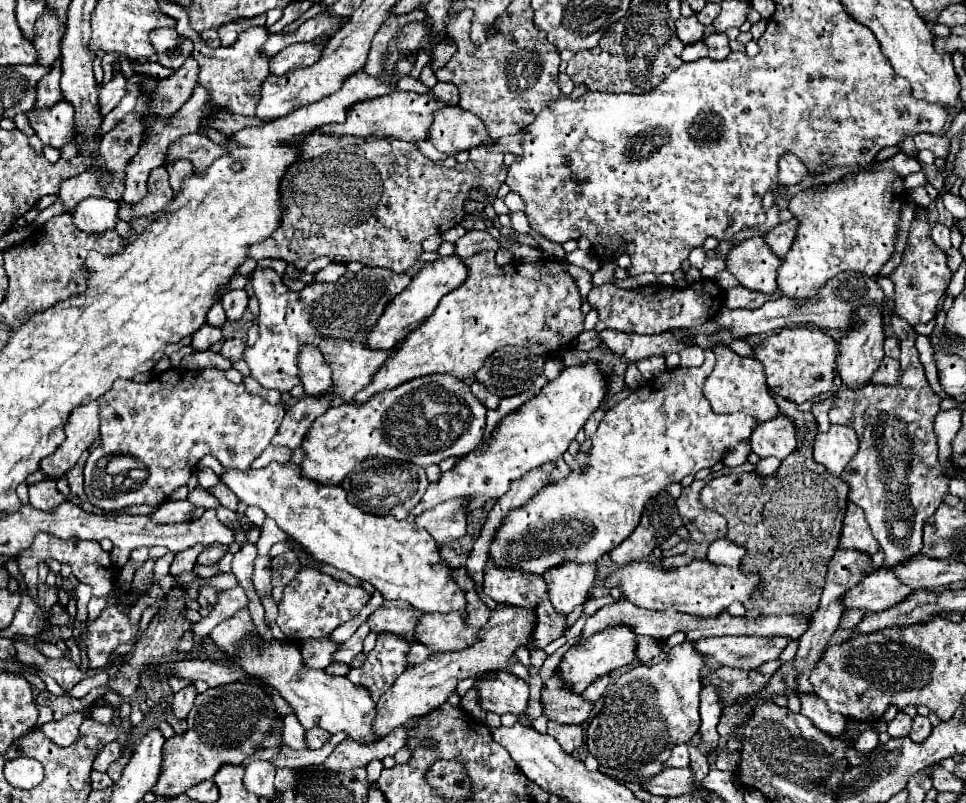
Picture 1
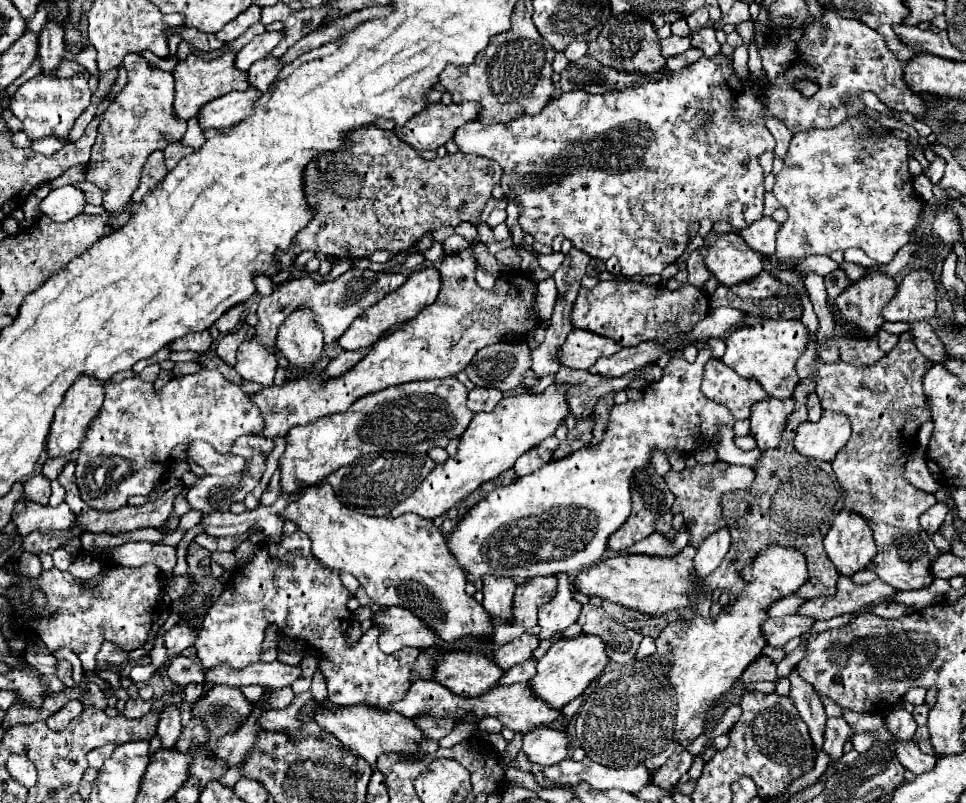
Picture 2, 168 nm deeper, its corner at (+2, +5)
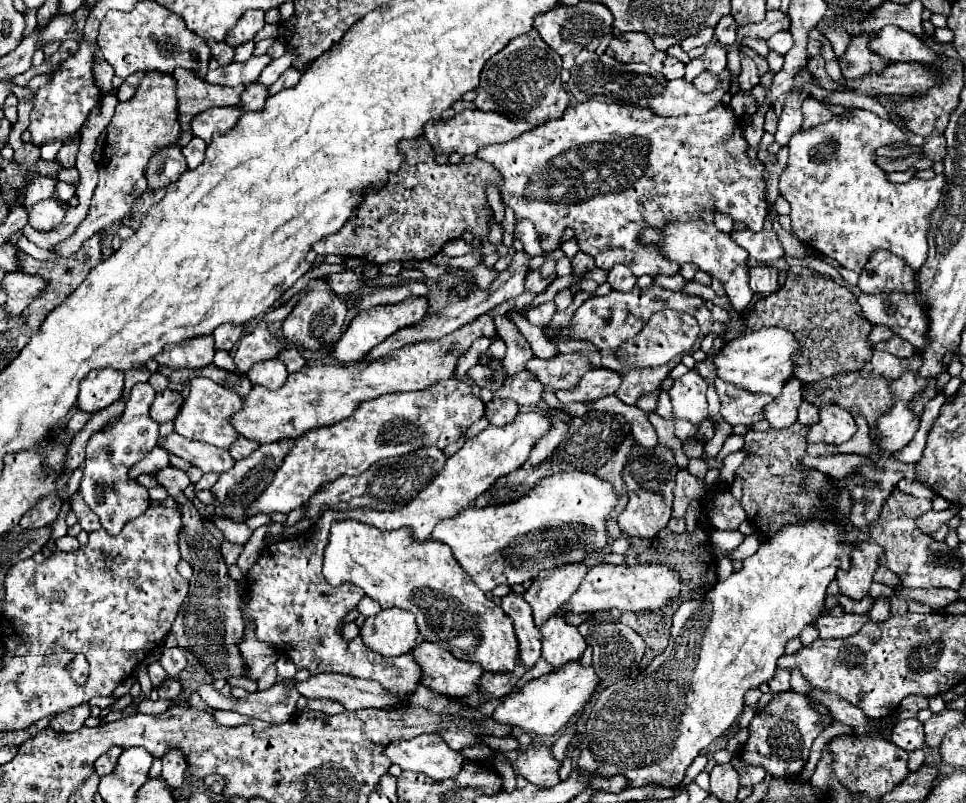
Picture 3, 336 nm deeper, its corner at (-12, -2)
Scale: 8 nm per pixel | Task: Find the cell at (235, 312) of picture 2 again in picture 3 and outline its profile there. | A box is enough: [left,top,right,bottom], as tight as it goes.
[214,325,246,351]

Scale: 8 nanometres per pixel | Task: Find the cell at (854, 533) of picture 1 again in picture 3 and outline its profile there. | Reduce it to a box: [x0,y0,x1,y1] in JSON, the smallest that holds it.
[836,541,884,599]

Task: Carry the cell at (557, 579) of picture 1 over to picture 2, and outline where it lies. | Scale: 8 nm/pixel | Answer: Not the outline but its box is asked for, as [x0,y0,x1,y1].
[538,574,580,640]

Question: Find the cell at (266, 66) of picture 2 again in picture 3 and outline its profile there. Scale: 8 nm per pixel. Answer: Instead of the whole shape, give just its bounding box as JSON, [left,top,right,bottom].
[240,81,268,111]

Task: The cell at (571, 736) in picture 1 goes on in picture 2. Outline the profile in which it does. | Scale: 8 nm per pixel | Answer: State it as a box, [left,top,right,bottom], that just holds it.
[522,726,568,766]

